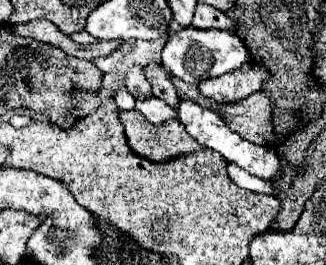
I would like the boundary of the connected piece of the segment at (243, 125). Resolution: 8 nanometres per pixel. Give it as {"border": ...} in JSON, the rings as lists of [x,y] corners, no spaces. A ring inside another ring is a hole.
{"border":[[[172,77],[172,81],[174,81],[176,89],[178,89],[180,99],[190,99],[190,101],[206,107],[206,109],[212,109],[212,111],[218,113],[218,115],[224,119],[224,123],[226,123],[234,133],[238,133],[240,137],[244,137],[244,139],[248,139],[248,141],[252,141],[252,143],[256,143],[256,145],[274,145],[274,143],[280,143],[280,141],[282,141],[282,137],[278,137],[278,135],[274,133],[274,123],[272,123],[274,103],[272,103],[272,99],[266,99],[264,93],[254,93],[254,95],[250,95],[250,97],[238,101],[238,103],[220,105],[220,103],[216,103],[214,99],[208,99],[208,97],[200,95],[198,87],[192,85],[192,83],[184,83],[184,81],[174,79],[174,77]]]}

